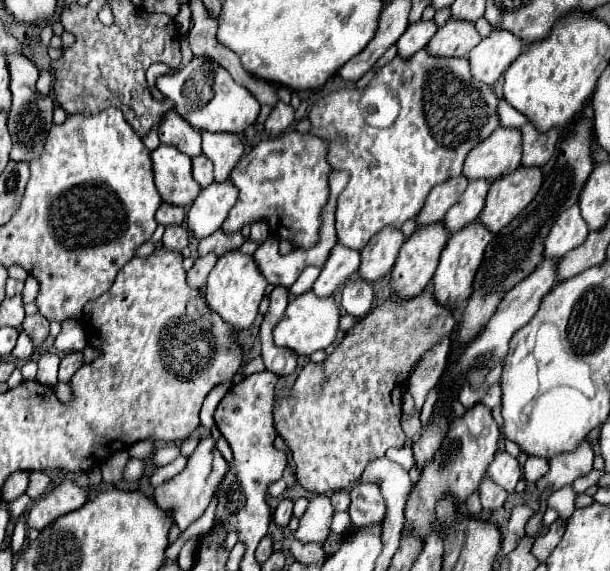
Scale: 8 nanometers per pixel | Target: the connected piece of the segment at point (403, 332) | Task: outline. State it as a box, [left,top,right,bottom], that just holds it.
[276,290,456,494]

